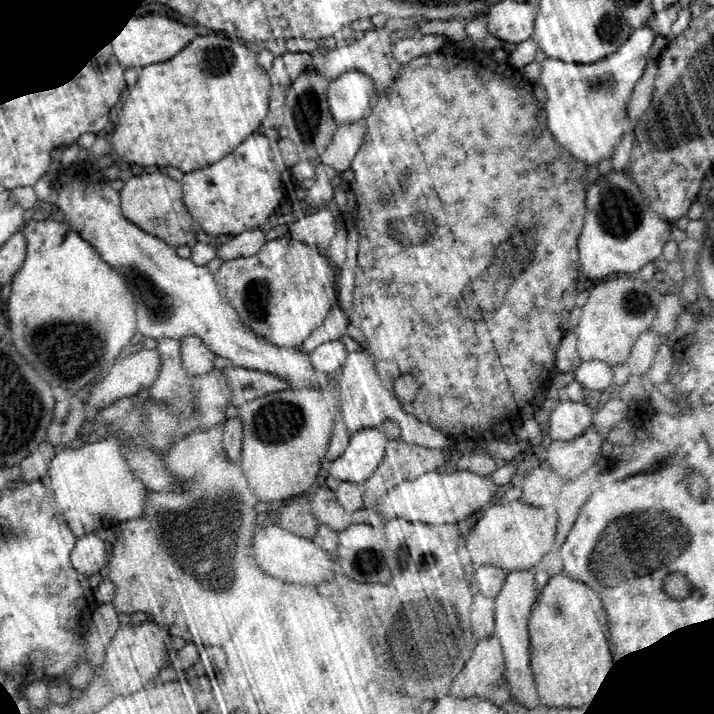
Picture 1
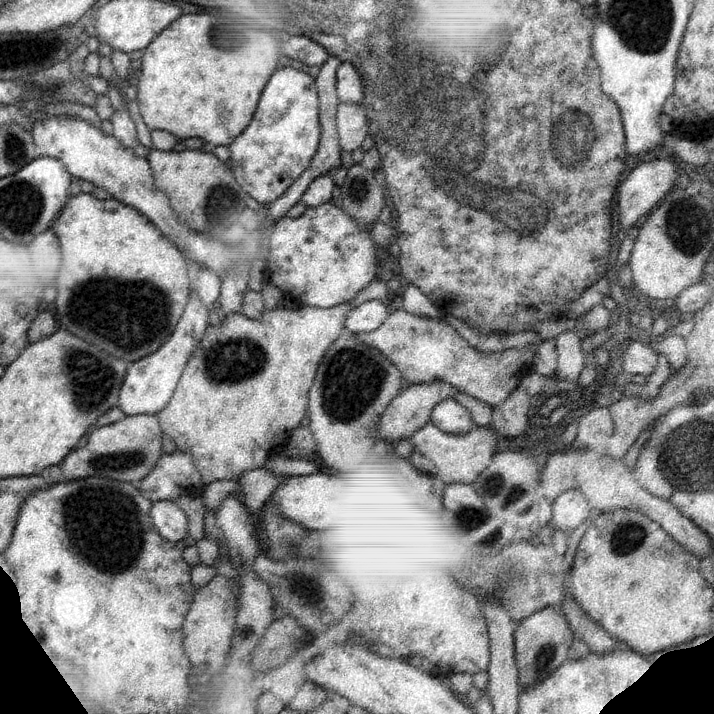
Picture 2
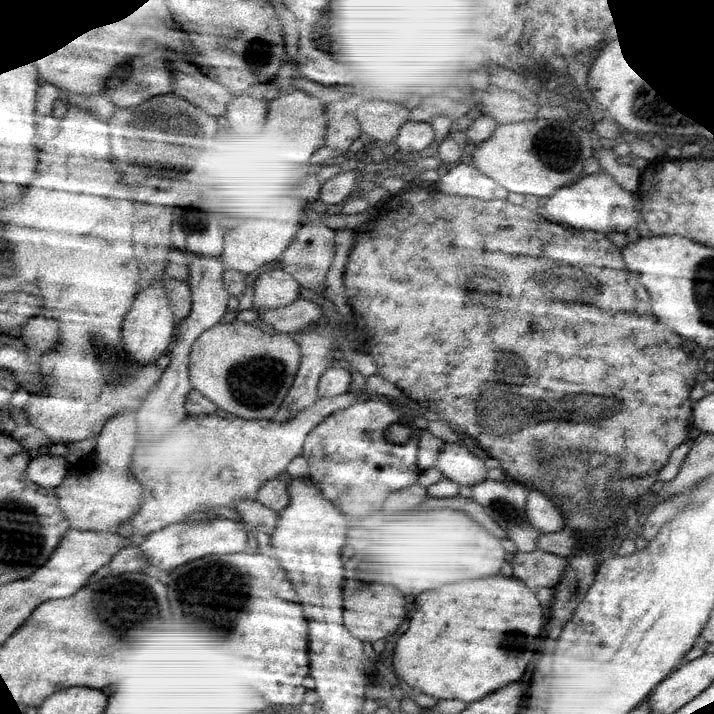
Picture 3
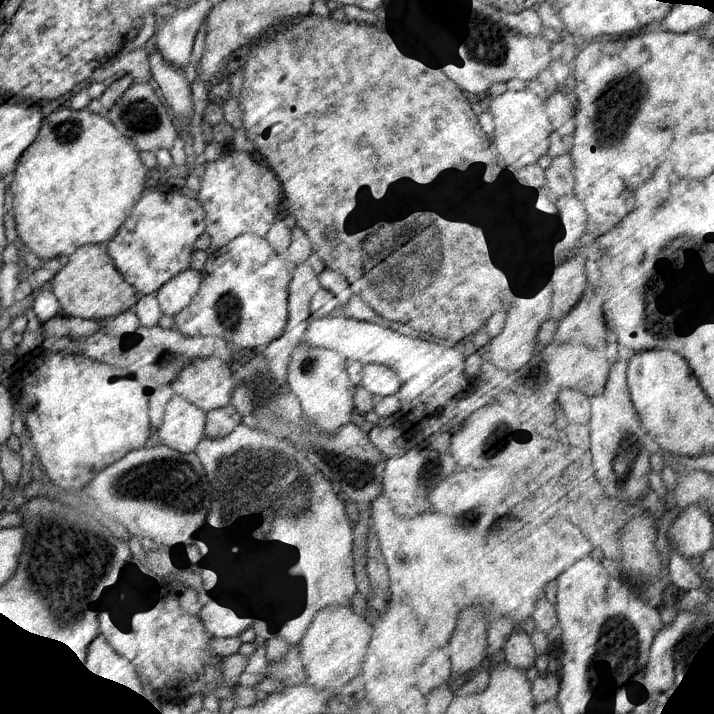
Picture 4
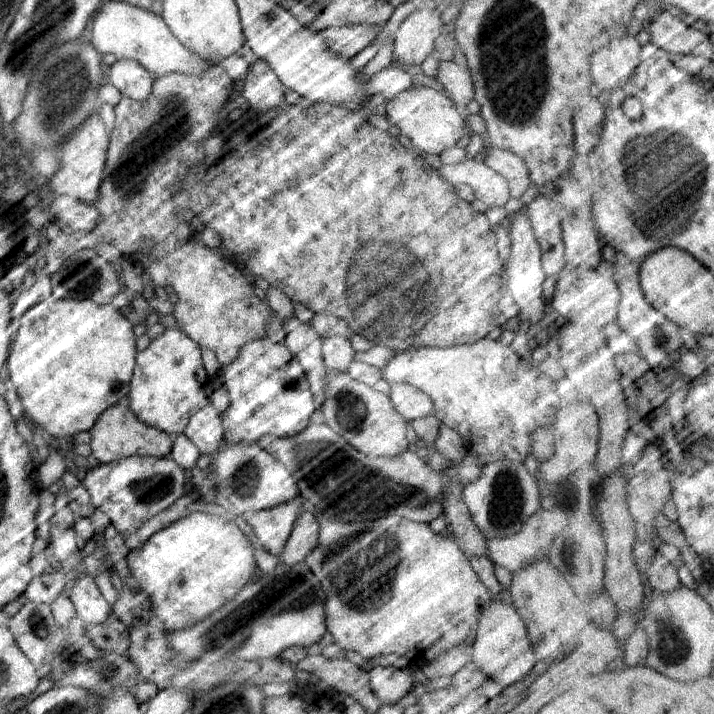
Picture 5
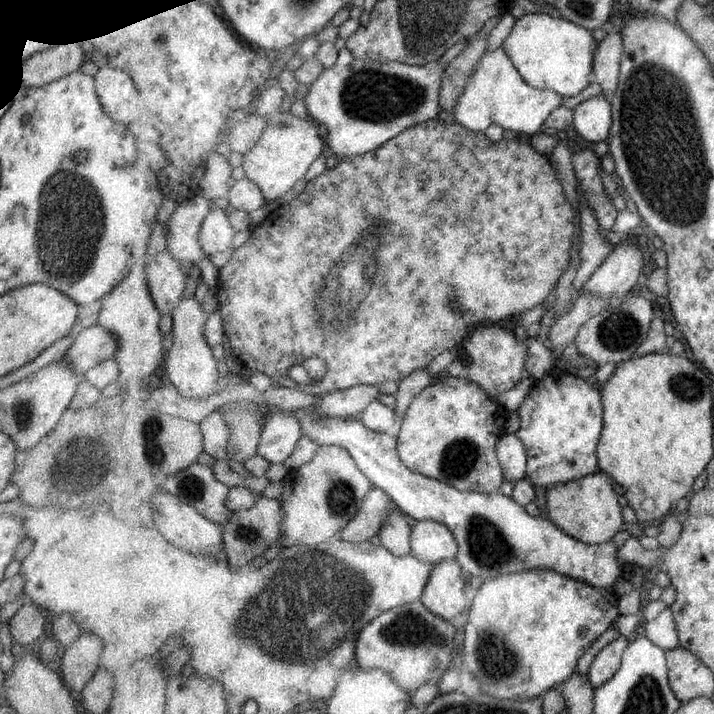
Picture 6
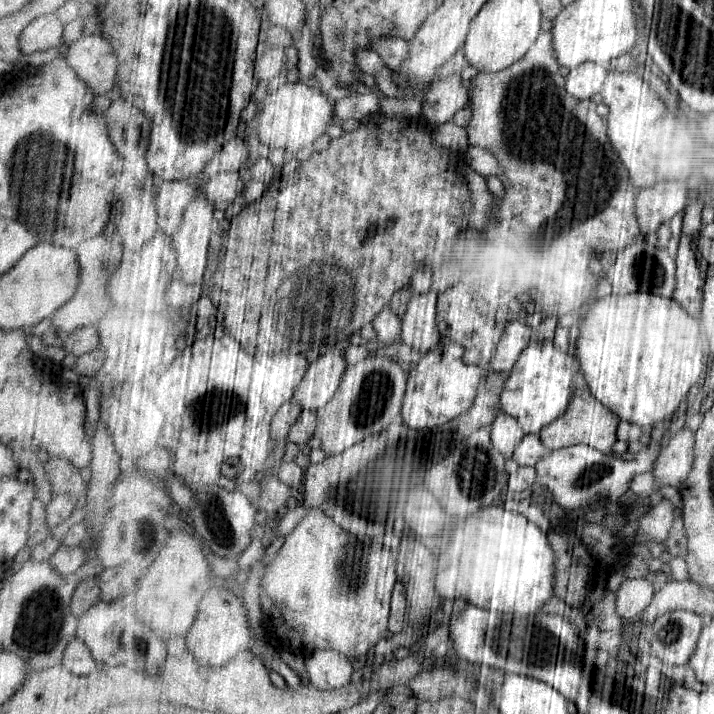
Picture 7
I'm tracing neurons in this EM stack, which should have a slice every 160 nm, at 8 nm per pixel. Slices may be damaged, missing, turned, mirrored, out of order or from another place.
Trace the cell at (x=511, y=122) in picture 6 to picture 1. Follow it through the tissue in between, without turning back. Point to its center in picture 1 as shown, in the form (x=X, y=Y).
(x=585, y=104)

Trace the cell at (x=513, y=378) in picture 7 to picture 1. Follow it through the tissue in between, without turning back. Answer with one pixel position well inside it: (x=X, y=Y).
(x=239, y=192)

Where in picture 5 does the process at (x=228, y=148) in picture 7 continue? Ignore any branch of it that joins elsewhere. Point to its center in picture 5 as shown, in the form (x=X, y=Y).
(x=510, y=166)

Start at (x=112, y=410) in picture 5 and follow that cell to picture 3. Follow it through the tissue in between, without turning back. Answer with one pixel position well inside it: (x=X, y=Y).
(x=373, y=608)

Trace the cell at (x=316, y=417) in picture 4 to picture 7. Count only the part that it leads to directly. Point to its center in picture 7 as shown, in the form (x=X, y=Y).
(x=370, y=396)

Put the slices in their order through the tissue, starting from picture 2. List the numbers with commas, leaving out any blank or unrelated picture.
2, 3, 1, 6, 4, 5, 7

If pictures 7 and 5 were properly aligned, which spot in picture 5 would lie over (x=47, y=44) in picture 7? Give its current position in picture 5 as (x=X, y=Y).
(x=666, y=44)

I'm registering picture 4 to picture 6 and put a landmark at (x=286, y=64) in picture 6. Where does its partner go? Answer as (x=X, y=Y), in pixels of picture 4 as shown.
(x=568, y=48)

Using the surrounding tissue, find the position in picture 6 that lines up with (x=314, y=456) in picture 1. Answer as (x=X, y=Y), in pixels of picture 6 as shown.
(x=290, y=480)

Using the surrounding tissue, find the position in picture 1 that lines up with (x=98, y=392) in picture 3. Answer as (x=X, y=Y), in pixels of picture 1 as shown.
(x=184, y=551)

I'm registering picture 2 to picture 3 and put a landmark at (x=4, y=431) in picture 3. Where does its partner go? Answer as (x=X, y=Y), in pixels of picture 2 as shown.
(x=178, y=582)

